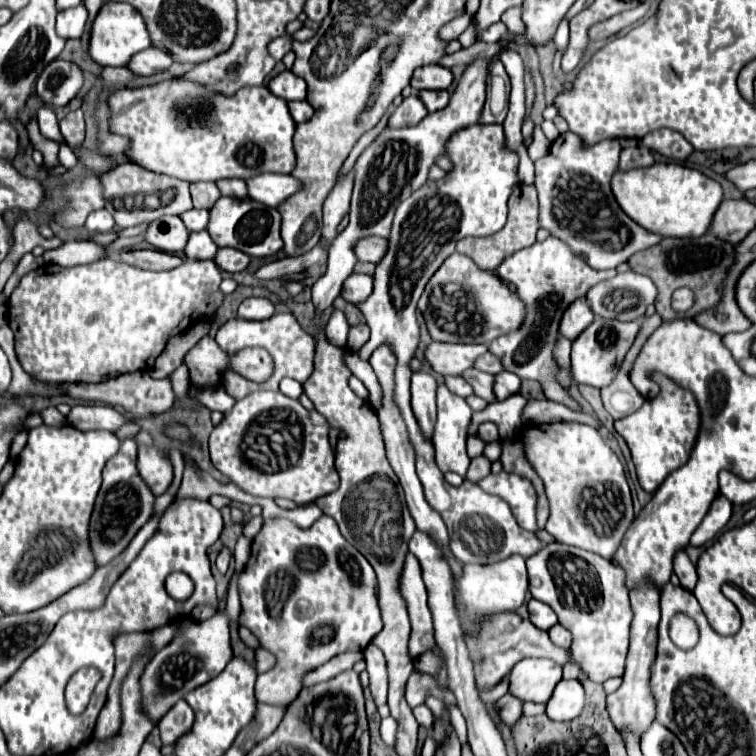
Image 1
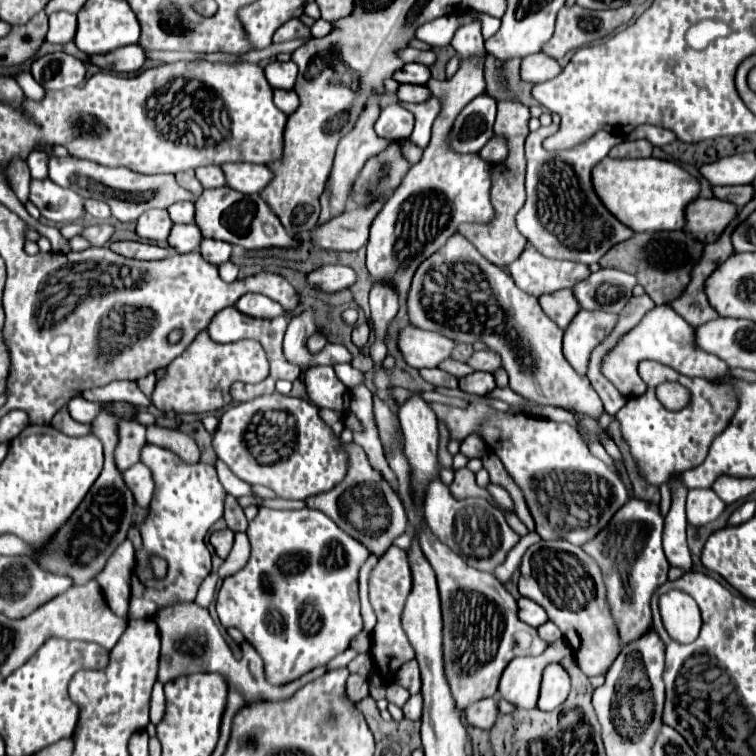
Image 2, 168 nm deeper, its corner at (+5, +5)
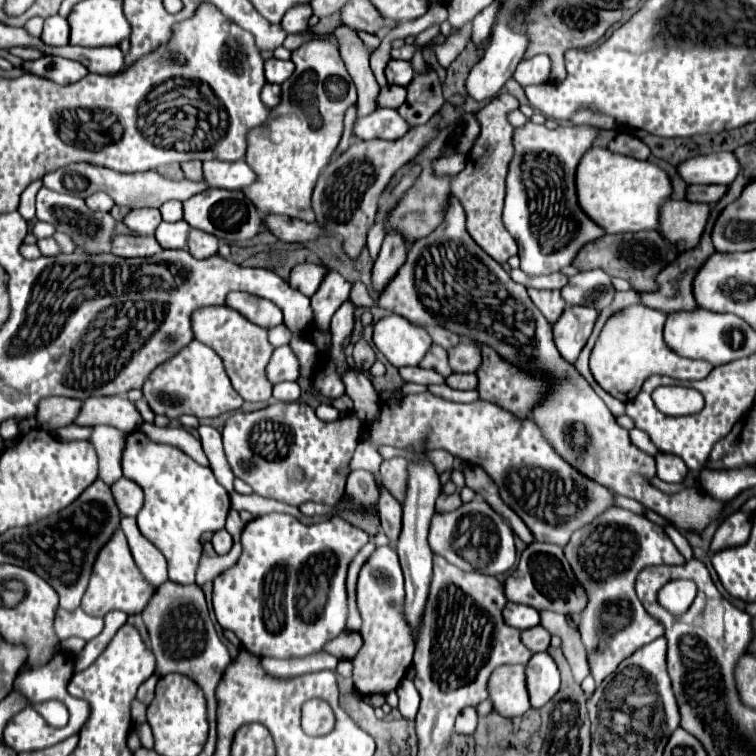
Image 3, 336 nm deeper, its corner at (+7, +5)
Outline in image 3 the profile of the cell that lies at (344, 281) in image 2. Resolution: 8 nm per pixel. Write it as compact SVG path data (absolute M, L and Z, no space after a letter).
M302 263L302 265L296 265L290 271L288 285L296 287L296 291L312 297L316 293L316 289L320 287L320 281L324 279L324 275L326 275L326 267L312 265L312 263Z

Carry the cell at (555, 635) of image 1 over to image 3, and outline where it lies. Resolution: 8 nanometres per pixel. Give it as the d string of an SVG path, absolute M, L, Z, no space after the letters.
M542 625L532 627L532 629L524 629L524 631L520 633L520 639L522 639L522 643L524 643L530 651L534 651L534 653L546 651L548 645L550 645L550 633L548 633Z

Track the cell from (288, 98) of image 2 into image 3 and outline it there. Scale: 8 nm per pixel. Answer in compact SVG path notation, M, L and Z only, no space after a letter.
M266 83L266 87L262 89L260 93L264 105L268 107L276 107L280 103L280 85L274 85L274 83Z

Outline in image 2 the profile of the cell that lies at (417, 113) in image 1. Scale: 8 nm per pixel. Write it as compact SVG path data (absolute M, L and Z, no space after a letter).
M398 103L386 105L376 121L376 133L384 139L410 137L412 127L414 127L414 115Z

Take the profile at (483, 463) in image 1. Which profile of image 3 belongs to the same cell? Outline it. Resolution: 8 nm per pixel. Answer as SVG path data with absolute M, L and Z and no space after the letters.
M442 493L438 497L438 501L436 501L436 511L438 513L448 513L448 511L454 511L456 507L460 507L460 505L462 505L462 501L460 501L460 495L458 493L454 493L454 495Z

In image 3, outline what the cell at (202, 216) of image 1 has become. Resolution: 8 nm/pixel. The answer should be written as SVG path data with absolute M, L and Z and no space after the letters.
M168 201L160 207L160 213L162 213L162 219L164 221L180 221L182 219L182 203L180 201Z

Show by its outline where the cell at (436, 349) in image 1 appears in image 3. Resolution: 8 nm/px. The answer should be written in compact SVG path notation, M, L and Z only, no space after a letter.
M400 315L382 317L374 325L374 345L394 365L418 365L432 345L430 335Z

